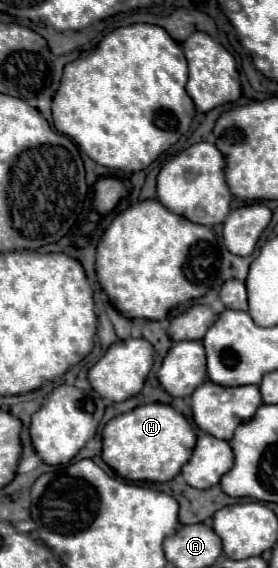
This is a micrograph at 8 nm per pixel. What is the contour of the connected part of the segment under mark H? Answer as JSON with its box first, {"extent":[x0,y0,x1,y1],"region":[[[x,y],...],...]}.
{"extent":[103,403,195,483],"region":[[[149,403],[113,417],[103,427],[103,461],[127,481],[163,483],[179,475],[191,457],[195,439],[195,431],[177,409],[163,403]]]}

